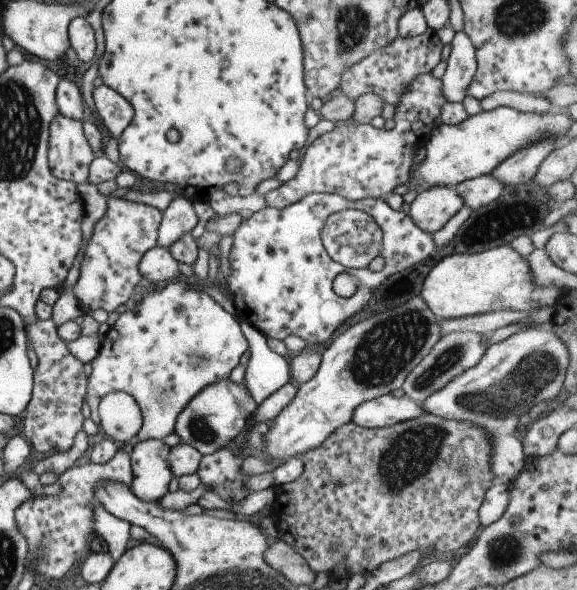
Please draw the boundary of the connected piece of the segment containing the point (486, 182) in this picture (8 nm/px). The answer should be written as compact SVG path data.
M490 175L464 180L455 187L456 192L462 196L464 206L472 210L494 202L504 190L504 184Z

